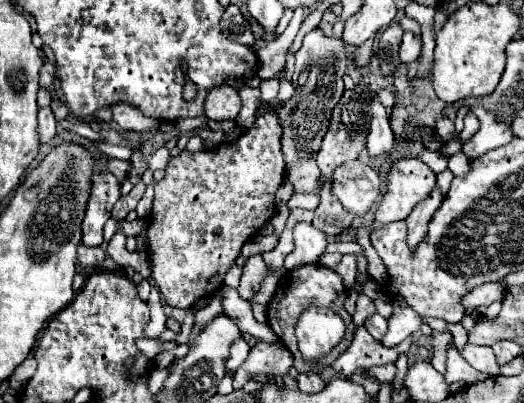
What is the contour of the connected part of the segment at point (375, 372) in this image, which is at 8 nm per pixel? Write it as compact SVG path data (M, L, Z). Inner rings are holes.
M384 364L384 366L372 366L368 370L364 370L366 376L372 376L374 380L378 380L378 384L392 384L394 376L396 376L396 364Z

